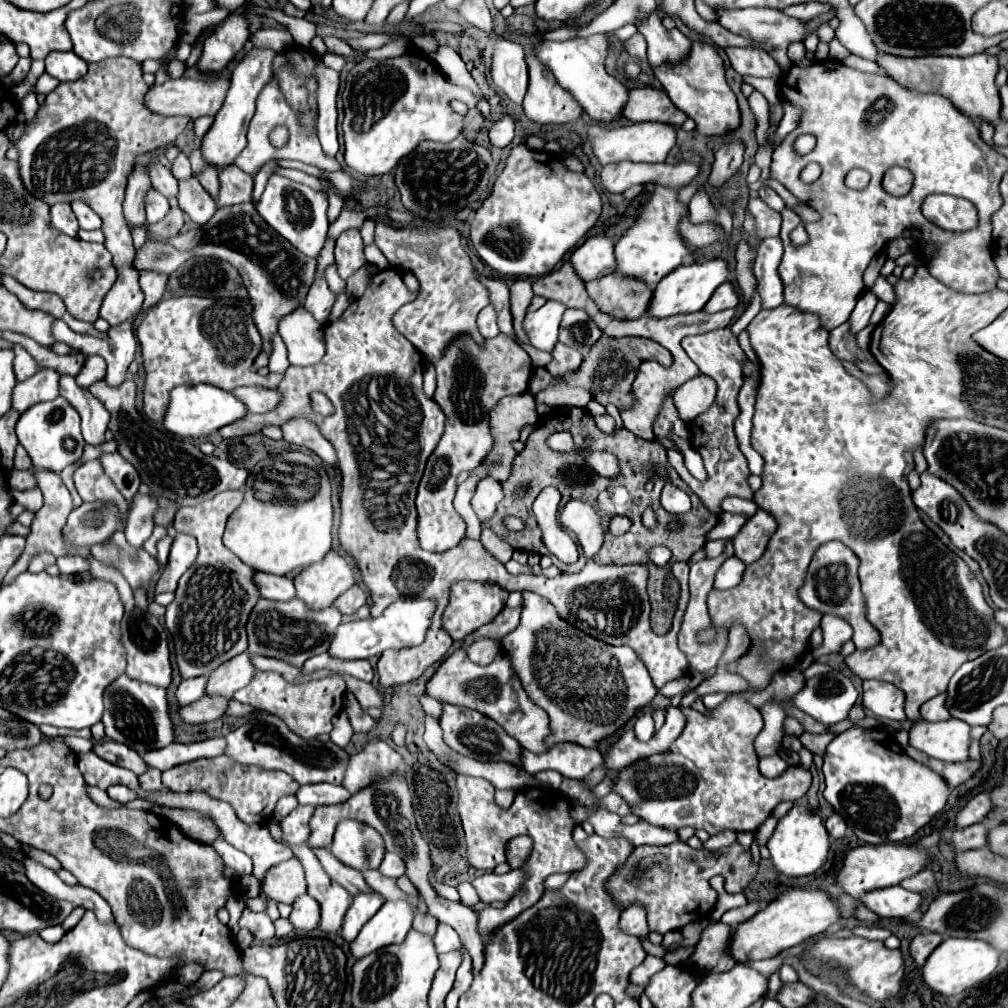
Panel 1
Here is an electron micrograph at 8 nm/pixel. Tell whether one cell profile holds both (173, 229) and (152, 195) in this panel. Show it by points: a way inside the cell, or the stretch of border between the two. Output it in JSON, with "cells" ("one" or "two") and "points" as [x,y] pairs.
{"cells":"two","points":[[146,225],[154,224],[158,221],[161,221],[162,217],[165,217],[166,213],[169,212],[169,208],[172,203]]}

